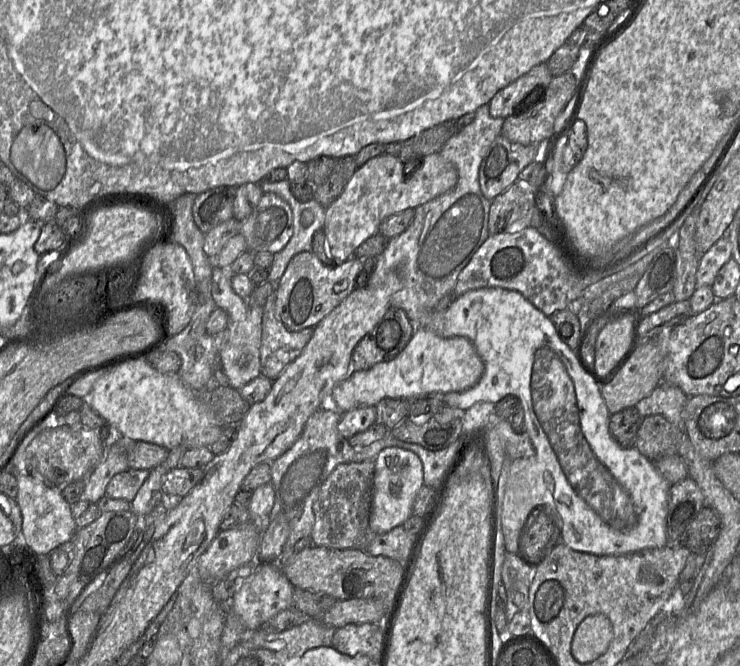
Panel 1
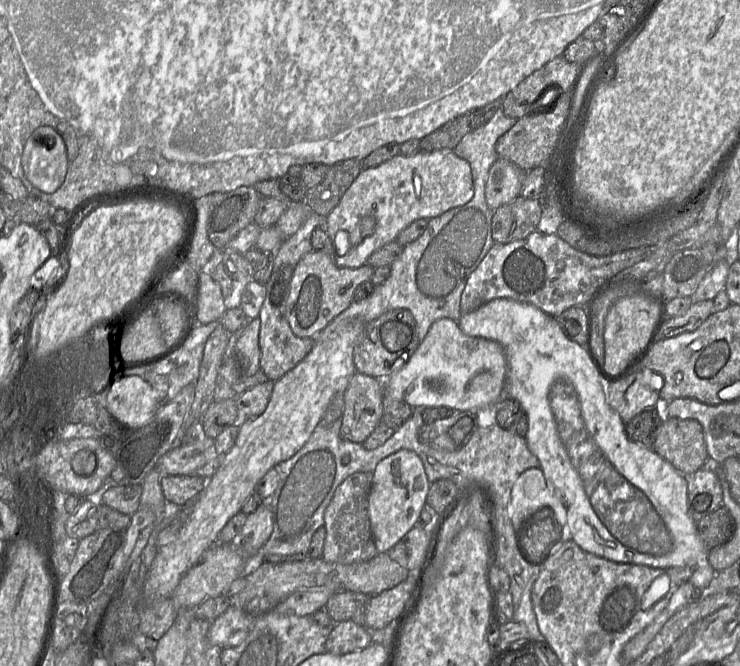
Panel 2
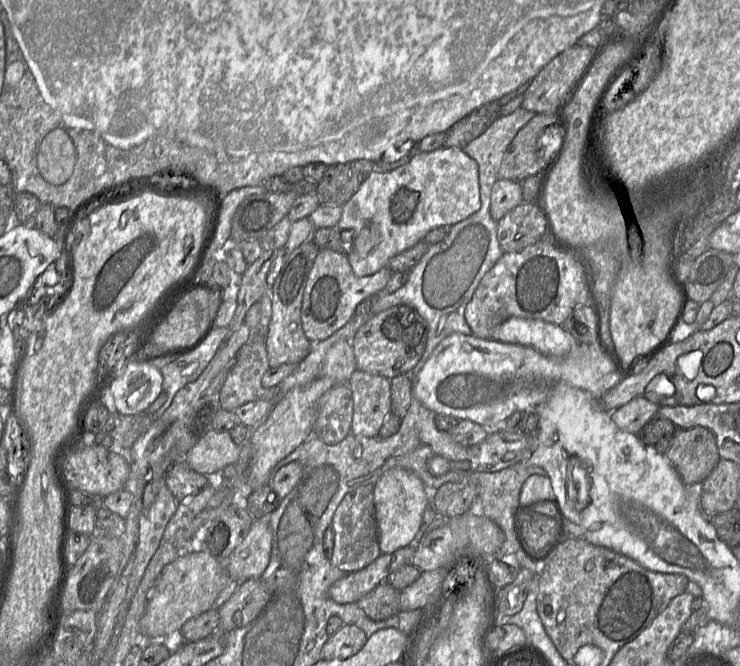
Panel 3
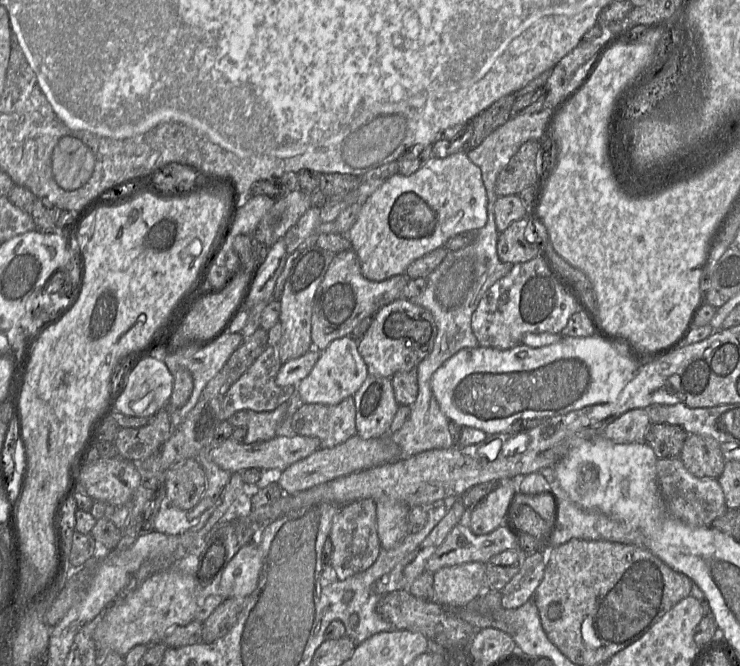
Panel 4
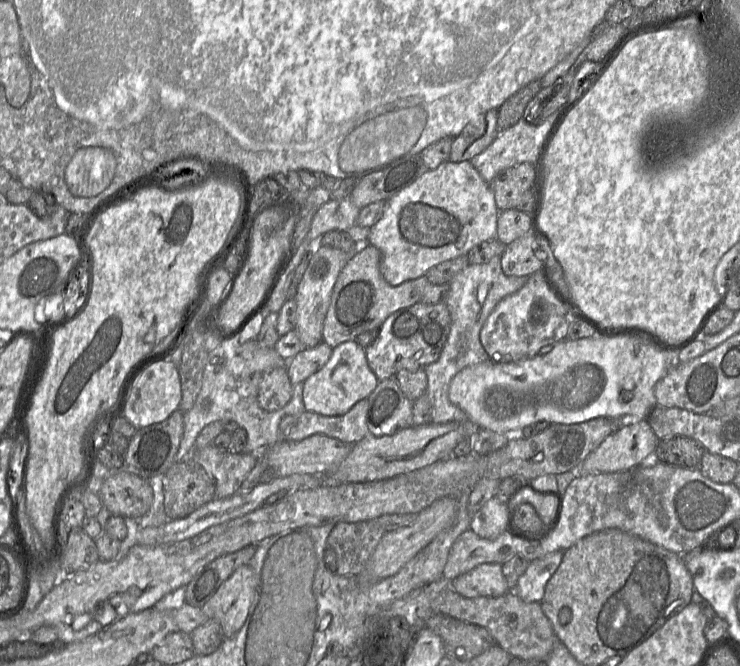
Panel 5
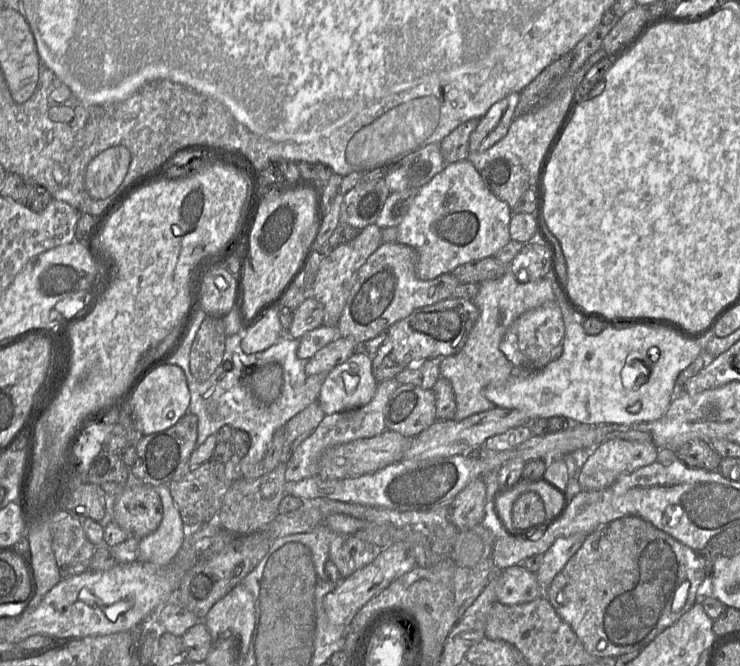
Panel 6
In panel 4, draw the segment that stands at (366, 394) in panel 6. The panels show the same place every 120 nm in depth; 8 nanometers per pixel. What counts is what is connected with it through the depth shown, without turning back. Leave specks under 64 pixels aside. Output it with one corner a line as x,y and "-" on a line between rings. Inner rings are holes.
347,335
334,339
327,345
311,371
300,381
298,392
303,403
336,405
356,393
369,374
357,340
352,335

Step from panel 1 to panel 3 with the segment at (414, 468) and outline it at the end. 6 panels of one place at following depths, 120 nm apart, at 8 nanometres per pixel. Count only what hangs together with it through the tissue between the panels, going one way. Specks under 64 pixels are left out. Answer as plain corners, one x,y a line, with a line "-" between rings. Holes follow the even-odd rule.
394,467
386,471
374,484
375,519
382,554
414,544
421,534
423,512
430,503
430,492
414,473

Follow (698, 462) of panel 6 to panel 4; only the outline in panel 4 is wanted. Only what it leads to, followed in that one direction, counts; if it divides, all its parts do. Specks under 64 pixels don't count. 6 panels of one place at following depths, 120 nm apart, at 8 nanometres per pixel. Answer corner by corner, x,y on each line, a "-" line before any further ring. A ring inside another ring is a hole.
653,423
647,431
645,442
658,459
679,458
689,433
682,427
666,423

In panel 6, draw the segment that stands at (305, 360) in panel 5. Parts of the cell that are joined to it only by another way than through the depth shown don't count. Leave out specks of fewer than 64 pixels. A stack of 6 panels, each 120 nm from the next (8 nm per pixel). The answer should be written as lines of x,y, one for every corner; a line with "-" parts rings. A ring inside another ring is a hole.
338,337
306,360
305,372
308,375
329,372
335,366
345,362
359,348
360,344
353,339

